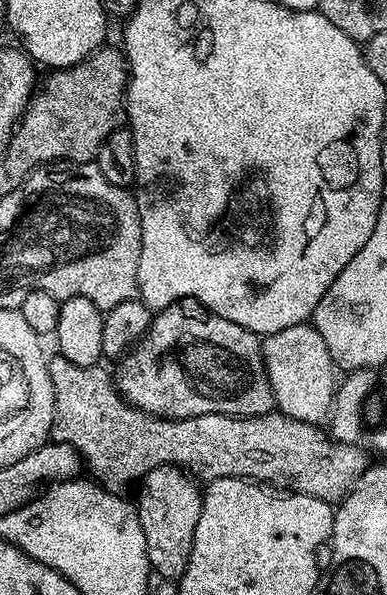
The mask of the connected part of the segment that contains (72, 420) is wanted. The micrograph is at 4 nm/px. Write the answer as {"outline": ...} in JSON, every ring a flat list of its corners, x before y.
{"outline":[[58,354,52,355,48,359,49,377,53,378,53,398,55,399,55,413,53,414,53,426,51,428,50,439,61,444,72,444,79,451,79,459,89,471,90,479,94,480,99,487,106,492,122,493,123,488,127,488,131,483,142,481,144,476,149,474,149,470,153,470,157,466,165,466,166,464,174,464,177,468,182,468,184,472,192,477,198,478,203,482,215,480,218,476,242,476,252,482,262,482,267,486,274,486,279,490,296,492,297,494,305,494,313,498,321,498,328,502,341,502,363,479,363,472,369,466,368,453,362,452,359,444,339,444,336,440,332,440,330,435,320,425,310,424,309,422,301,422,297,418,289,418,284,416,282,412,276,410,265,414,264,416,226,416,225,414,201,414,193,418,185,418,184,420,169,420,161,416,152,416,150,412,142,412,140,408,124,400,119,393,116,381,109,373,103,369,103,366,90,368,89,366,77,366,73,362,69,362,64,356]]}

